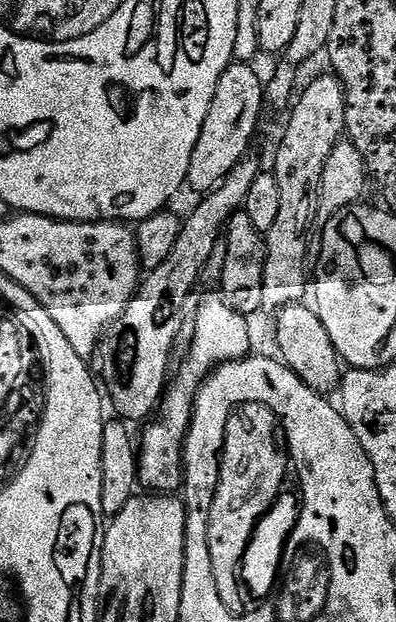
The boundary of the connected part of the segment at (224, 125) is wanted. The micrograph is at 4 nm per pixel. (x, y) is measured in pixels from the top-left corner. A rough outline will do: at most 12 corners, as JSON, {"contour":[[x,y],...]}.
{"contour":[[234,61],[219,76],[188,189],[204,196],[250,153],[266,83]]}

